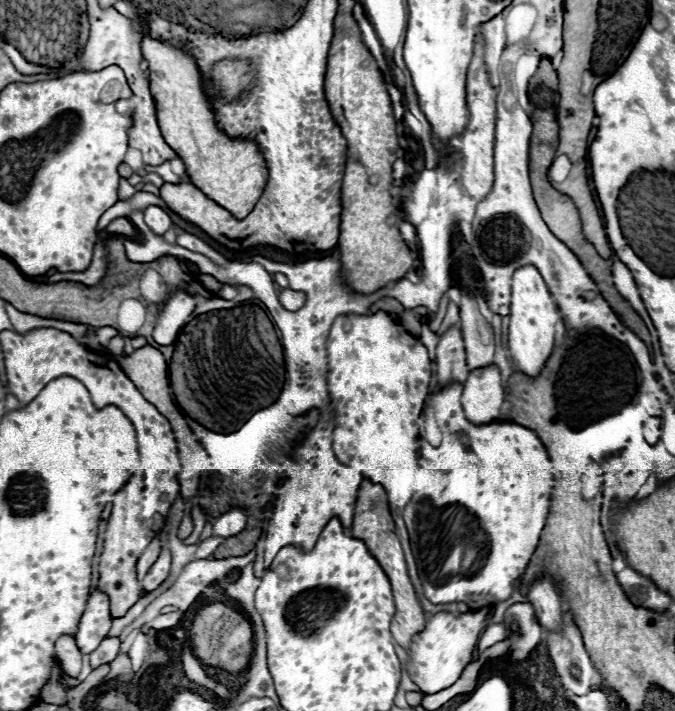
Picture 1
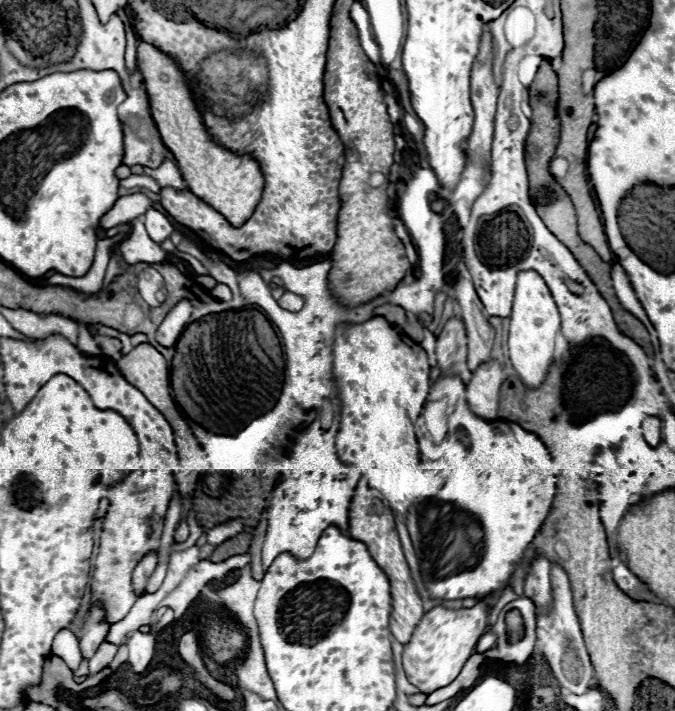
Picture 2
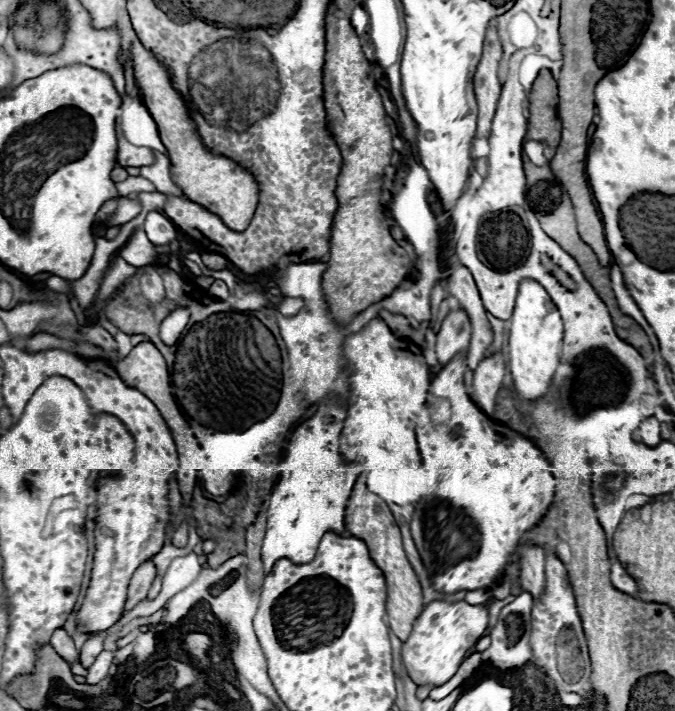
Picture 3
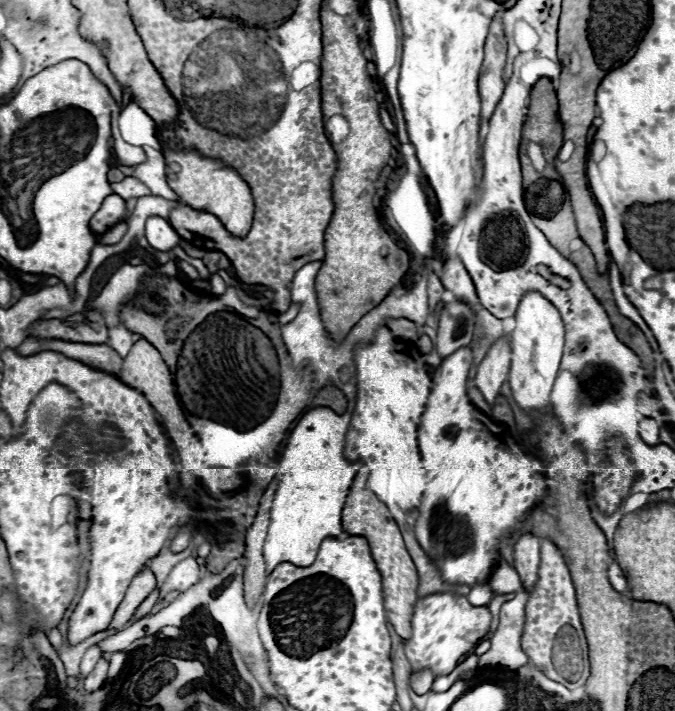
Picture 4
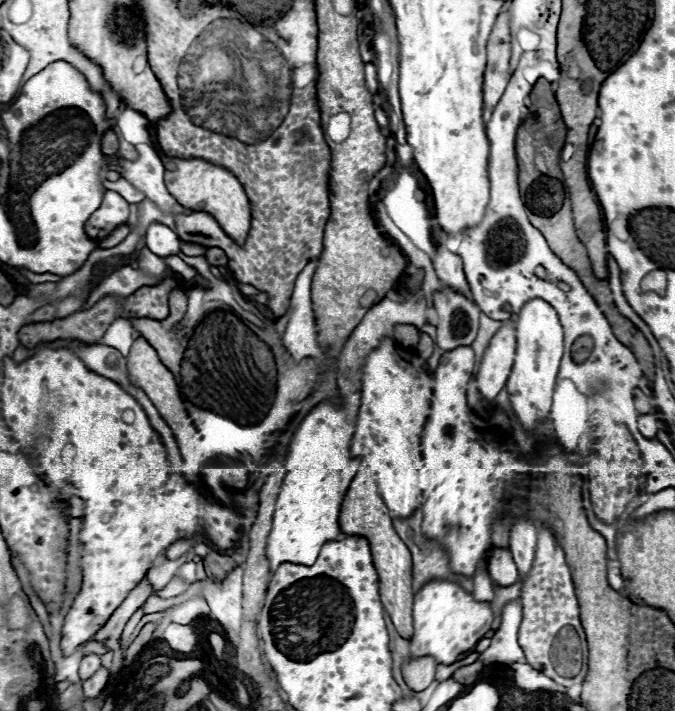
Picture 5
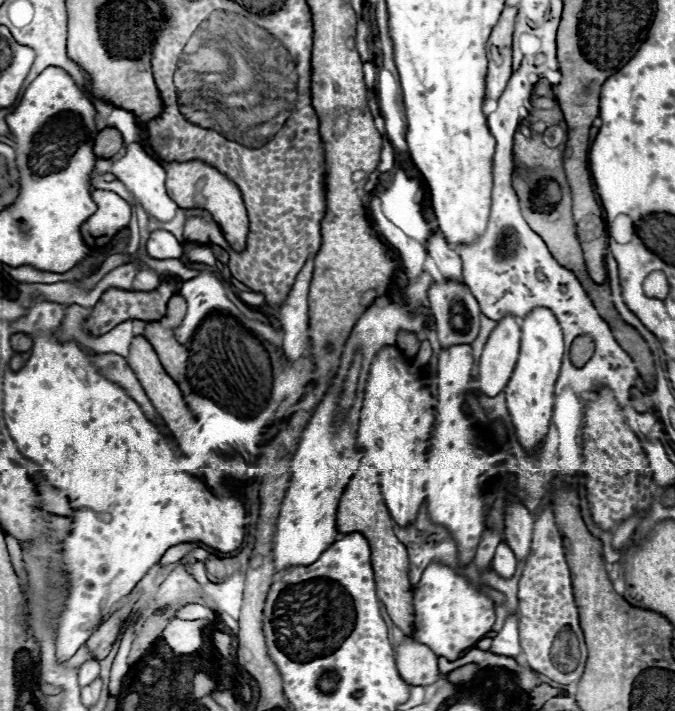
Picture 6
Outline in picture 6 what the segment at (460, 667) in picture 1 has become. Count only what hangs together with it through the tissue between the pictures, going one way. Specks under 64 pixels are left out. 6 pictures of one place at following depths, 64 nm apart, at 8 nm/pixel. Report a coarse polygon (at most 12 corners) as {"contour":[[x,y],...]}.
{"contour":[[430,564],[412,638],[452,662],[492,630],[494,602]]}

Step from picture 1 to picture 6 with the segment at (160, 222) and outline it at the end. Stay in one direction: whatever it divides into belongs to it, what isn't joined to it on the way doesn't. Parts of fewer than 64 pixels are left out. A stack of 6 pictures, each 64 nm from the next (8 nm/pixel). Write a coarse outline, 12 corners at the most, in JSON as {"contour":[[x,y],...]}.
{"contour":[[166,230],[150,232],[152,258],[180,258],[182,244]]}

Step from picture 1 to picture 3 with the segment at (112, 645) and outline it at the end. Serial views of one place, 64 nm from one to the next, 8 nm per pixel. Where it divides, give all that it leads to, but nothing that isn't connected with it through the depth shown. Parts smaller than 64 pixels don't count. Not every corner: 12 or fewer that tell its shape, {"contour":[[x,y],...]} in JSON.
{"contour":[[104,648],[88,668],[86,684],[98,684],[112,664],[114,652]]}

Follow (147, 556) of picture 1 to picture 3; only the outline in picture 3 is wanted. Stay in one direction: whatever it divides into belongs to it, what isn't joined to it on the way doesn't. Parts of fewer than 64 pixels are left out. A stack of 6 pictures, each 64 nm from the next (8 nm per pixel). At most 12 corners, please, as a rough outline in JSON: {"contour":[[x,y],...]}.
{"contour":[[152,560],[138,566],[130,580],[126,612],[146,598],[156,576]]}

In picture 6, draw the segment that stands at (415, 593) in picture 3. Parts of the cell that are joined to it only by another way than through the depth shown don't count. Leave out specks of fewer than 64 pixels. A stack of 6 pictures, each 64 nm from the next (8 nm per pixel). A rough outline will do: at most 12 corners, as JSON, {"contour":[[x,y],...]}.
{"contour":[[362,464],[336,528],[370,542],[378,598],[408,636],[408,552],[394,536],[378,472]]}

